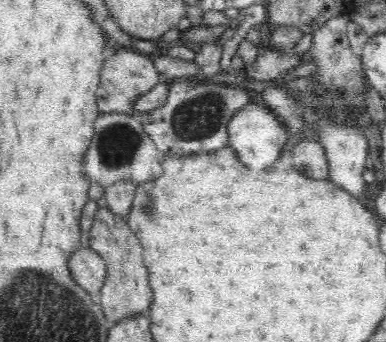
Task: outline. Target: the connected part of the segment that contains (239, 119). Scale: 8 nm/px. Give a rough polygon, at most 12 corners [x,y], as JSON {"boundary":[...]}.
{"boundary":[[250,103],[227,125],[240,162],[269,169],[291,132],[266,104]]}

